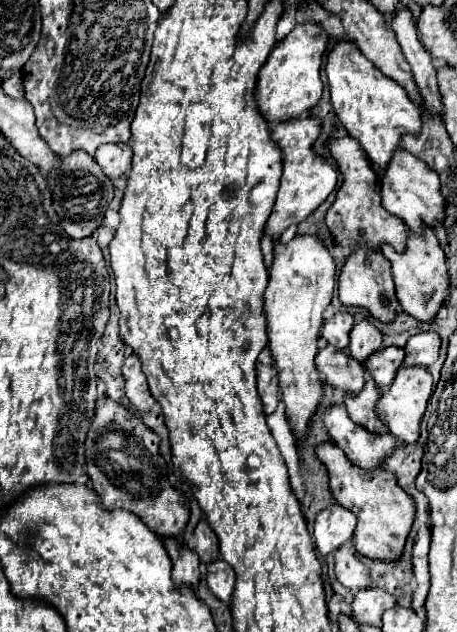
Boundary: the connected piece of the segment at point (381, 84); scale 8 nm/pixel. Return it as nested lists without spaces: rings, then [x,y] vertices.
[[[353,42],[337,44],[327,56],[325,70],[331,86],[331,104],[339,122],[347,128],[349,136],[361,144],[371,164],[379,170],[387,170],[393,154],[401,148],[401,138],[421,132],[419,106],[407,96],[403,86],[381,74]]]

